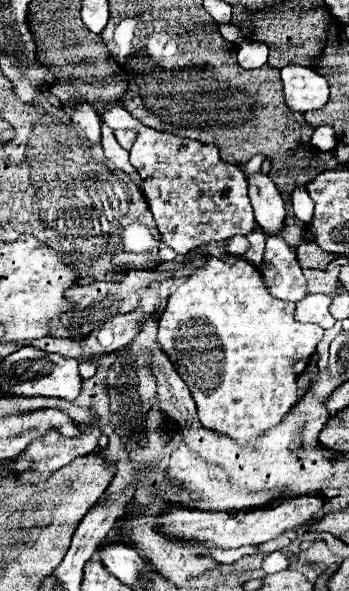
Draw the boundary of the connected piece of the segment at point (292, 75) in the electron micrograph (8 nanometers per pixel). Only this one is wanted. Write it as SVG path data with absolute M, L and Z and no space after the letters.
M289 64L281 68L281 80L285 86L287 106L295 112L318 110L330 96L327 80L314 69Z

